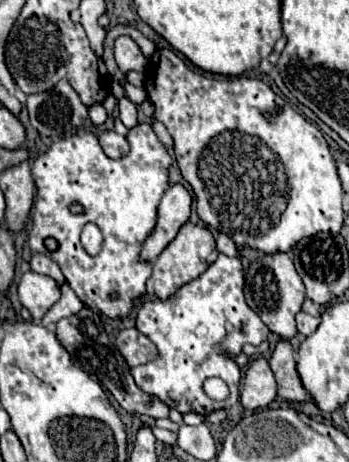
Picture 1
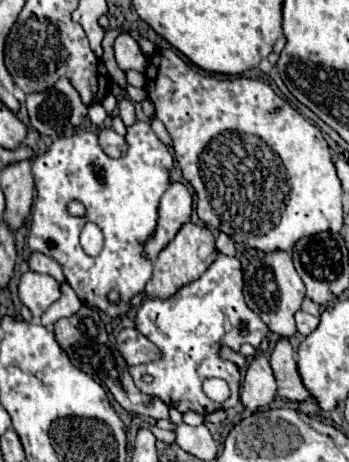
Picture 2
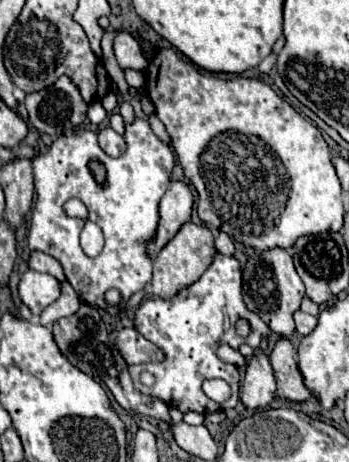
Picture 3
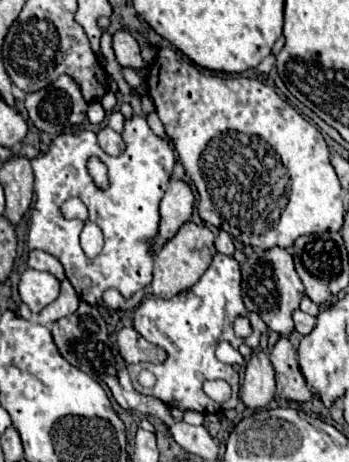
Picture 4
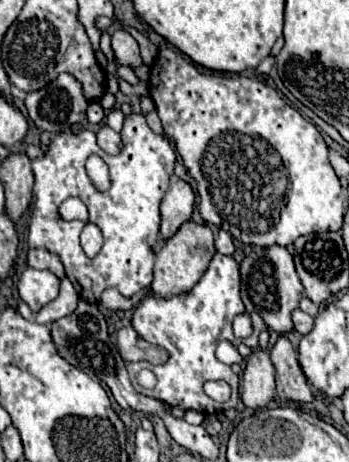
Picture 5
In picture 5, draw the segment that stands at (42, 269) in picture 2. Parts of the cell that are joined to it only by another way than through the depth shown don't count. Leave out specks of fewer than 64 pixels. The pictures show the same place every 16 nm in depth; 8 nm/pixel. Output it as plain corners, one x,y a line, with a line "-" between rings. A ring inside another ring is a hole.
40,248
28,252
28,266
36,270
50,270
56,278
64,280
64,266
60,264
58,256
52,256
50,252
44,252

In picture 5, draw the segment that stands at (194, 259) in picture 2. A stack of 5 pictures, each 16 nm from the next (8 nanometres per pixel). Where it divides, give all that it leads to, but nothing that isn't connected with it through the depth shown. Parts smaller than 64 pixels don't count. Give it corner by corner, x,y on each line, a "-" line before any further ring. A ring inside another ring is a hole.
184,222
180,230
162,244
162,248
156,254
156,264
154,264
154,282
150,286
150,292
160,298
172,298
180,292
186,292
192,288
200,276
206,272
212,256
216,254
214,250
214,234
206,224
196,224
196,222

